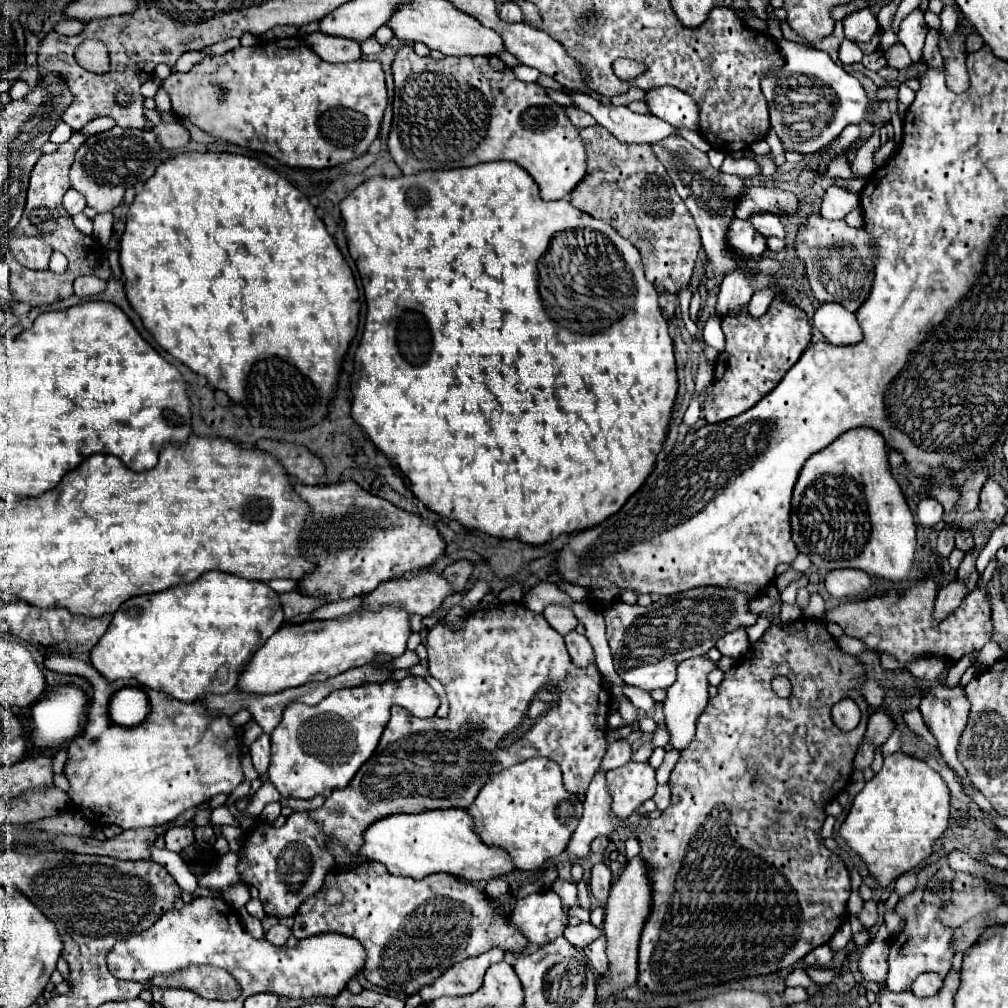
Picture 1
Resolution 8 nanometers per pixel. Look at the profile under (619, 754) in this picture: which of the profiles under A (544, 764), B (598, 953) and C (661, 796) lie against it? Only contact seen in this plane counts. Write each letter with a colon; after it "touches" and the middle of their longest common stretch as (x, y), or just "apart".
A: apart
B: apart
C: apart

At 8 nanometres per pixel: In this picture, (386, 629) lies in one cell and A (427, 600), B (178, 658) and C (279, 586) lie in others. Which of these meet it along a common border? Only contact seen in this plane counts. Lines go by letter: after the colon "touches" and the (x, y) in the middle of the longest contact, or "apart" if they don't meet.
A: touches (386, 604)
B: touches (253, 655)
C: apart

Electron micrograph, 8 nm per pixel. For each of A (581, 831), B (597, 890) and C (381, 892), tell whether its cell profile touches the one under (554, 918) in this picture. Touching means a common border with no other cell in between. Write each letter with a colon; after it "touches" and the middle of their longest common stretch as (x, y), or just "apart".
A: apart
B: apart
C: touches (518, 928)

